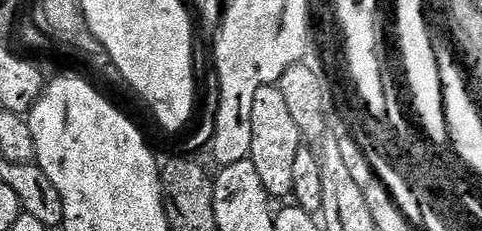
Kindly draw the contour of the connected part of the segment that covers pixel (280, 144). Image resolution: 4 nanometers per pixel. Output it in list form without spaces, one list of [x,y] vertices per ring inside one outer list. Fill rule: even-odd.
[[[280,85],[264,86],[255,92],[255,104],[251,107],[251,152],[249,158],[263,180],[263,188],[270,197],[288,199],[293,192],[291,175],[299,164],[303,139],[299,127],[291,117],[290,110],[283,100]]]

